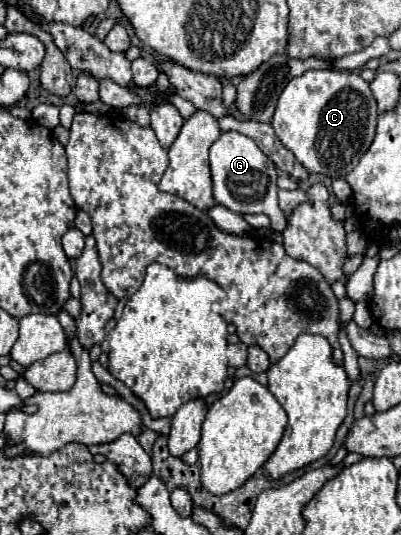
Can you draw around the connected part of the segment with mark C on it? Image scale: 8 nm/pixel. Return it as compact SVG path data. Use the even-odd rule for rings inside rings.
M310 70L292 78L278 98L272 126L278 140L308 168L310 174L344 178L356 168L374 140L378 106L370 84L348 70Z

